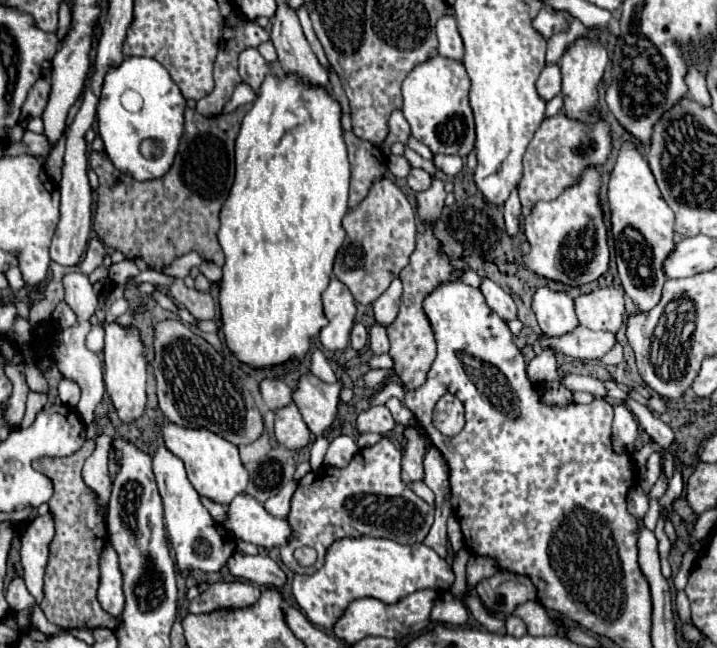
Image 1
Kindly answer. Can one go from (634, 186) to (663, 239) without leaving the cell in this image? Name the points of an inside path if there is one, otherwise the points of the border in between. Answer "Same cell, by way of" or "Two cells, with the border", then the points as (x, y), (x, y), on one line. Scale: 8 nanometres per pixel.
Same cell, by way of (655, 237)

